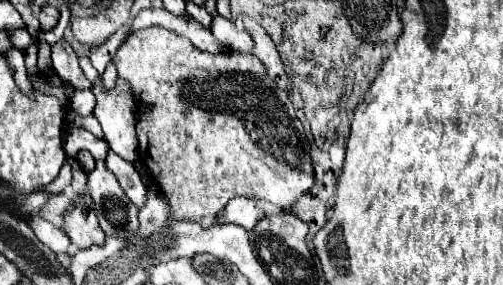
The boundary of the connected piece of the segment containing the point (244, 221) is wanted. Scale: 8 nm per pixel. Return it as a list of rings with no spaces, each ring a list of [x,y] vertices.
[[[234,197],[226,203],[226,207],[218,213],[220,223],[238,223],[246,231],[252,231],[254,225],[264,219],[268,213],[264,207],[260,207],[260,199],[244,199],[244,197]]]

